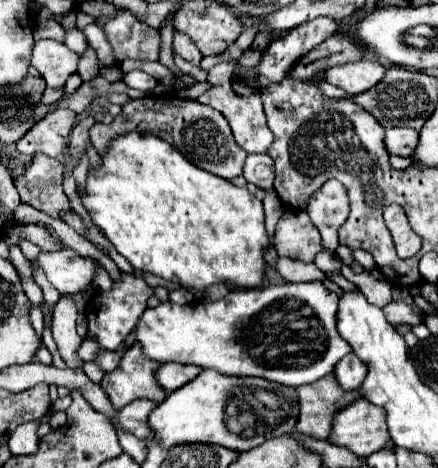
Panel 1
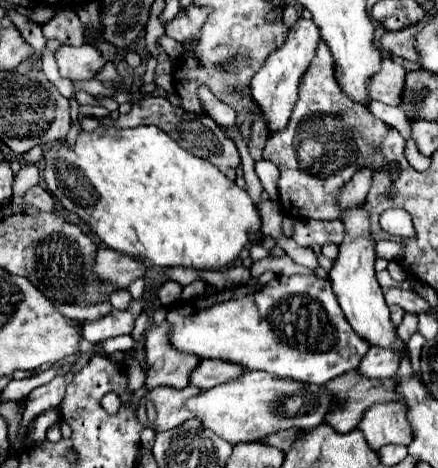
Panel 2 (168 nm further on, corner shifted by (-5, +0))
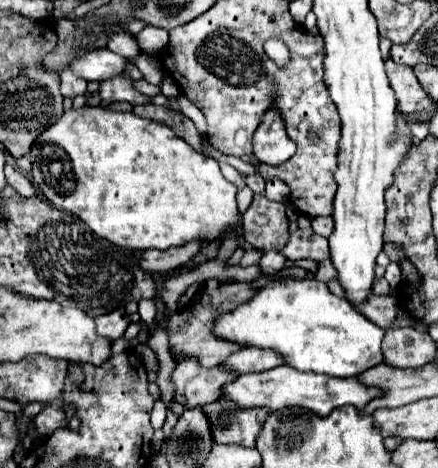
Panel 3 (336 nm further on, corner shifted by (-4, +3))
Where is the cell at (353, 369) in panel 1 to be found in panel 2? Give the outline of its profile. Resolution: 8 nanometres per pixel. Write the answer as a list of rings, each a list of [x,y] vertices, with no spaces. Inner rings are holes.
[[[370,347],[370,351],[364,355],[364,361],[360,361],[360,367],[356,371],[366,379],[386,379],[396,373],[398,361],[400,355],[396,351]]]

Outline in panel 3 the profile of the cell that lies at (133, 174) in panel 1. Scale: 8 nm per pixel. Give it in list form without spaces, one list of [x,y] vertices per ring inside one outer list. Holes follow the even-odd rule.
[[[83,106],[83,108],[71,108],[65,110],[63,116],[51,124],[51,128],[45,128],[43,134],[39,134],[39,138],[35,140],[35,144],[31,146],[29,152],[29,160],[33,164],[33,184],[41,190],[41,194],[59,210],[69,210],[75,216],[79,216],[99,238],[105,238],[121,248],[127,250],[147,250],[147,248],[157,248],[157,250],[167,250],[171,246],[183,246],[193,238],[203,238],[203,240],[213,240],[219,238],[225,230],[229,230],[231,226],[237,226],[239,220],[239,210],[237,210],[237,202],[235,202],[235,194],[237,188],[227,182],[219,170],[219,164],[213,158],[205,158],[203,154],[199,154],[197,150],[193,150],[187,142],[183,142],[179,136],[175,136],[171,132],[169,126],[147,120],[147,118],[139,118],[133,112],[113,112],[107,110],[103,106]]]

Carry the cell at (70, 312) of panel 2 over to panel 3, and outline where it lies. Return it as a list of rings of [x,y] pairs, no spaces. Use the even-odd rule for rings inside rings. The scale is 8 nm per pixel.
[[[117,308],[105,316],[95,318],[95,324],[97,324],[99,334],[109,336],[109,340],[117,340],[125,334],[127,326],[131,324],[131,316],[123,308]]]

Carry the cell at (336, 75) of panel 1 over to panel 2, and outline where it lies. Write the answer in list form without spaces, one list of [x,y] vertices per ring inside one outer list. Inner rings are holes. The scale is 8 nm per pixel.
[[[384,57],[380,63],[380,71],[368,79],[368,95],[370,99],[382,101],[386,105],[398,105],[400,93],[404,89],[404,67],[394,63],[390,57]]]

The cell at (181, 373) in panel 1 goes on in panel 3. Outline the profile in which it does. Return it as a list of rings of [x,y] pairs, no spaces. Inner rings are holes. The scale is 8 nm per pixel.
[[[243,348],[235,354],[231,354],[225,360],[225,368],[237,370],[237,374],[247,374],[247,372],[261,372],[261,370],[271,370],[277,366],[283,366],[285,360],[271,350],[265,348]]]

